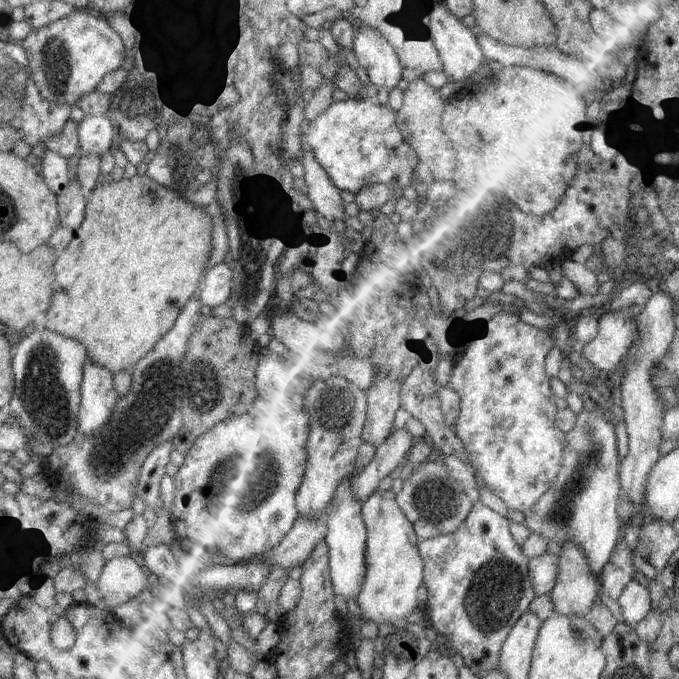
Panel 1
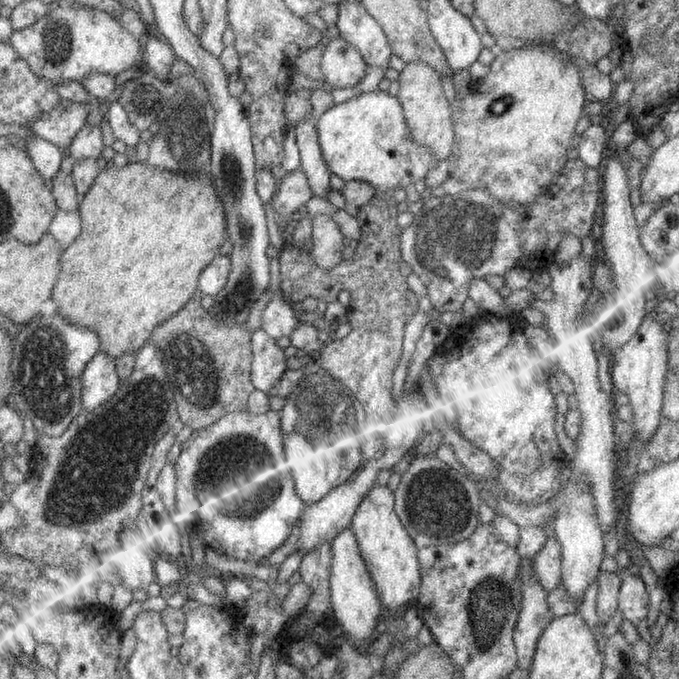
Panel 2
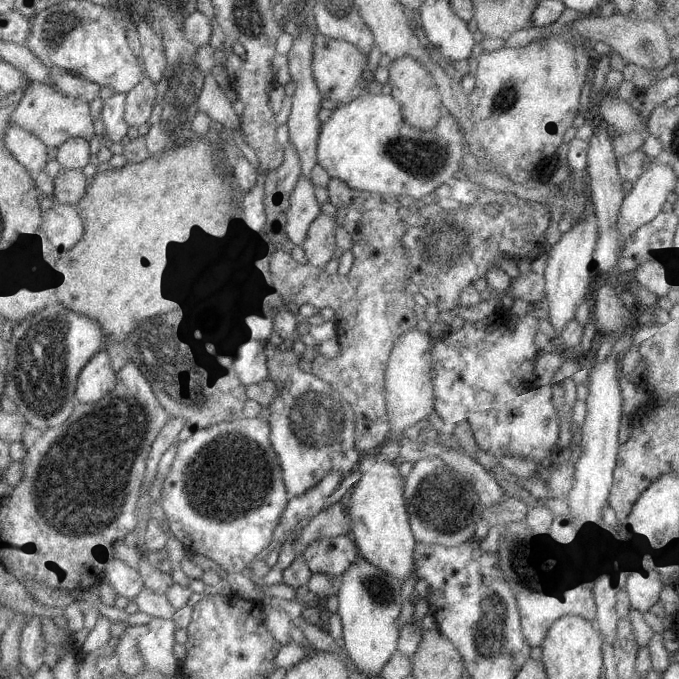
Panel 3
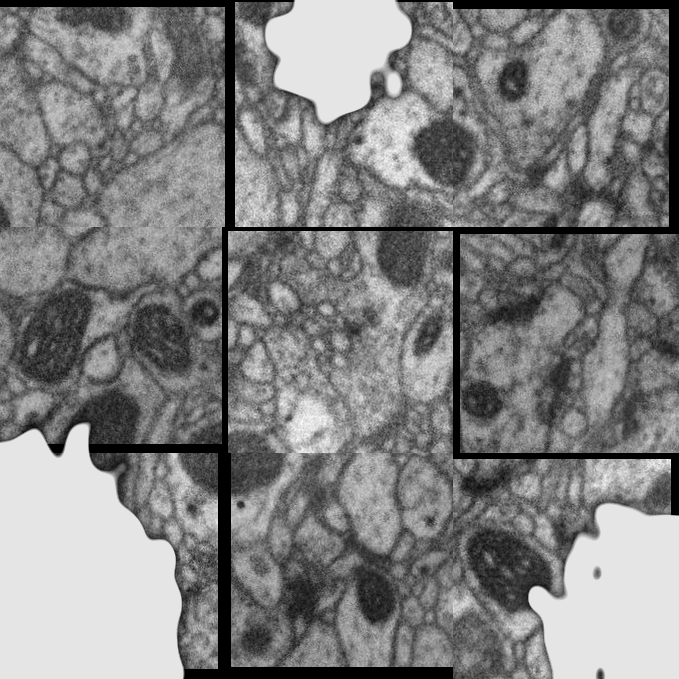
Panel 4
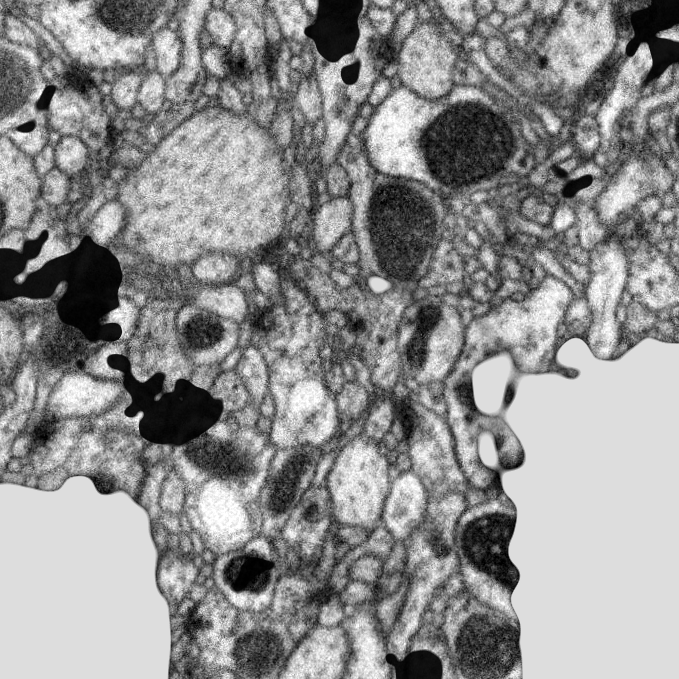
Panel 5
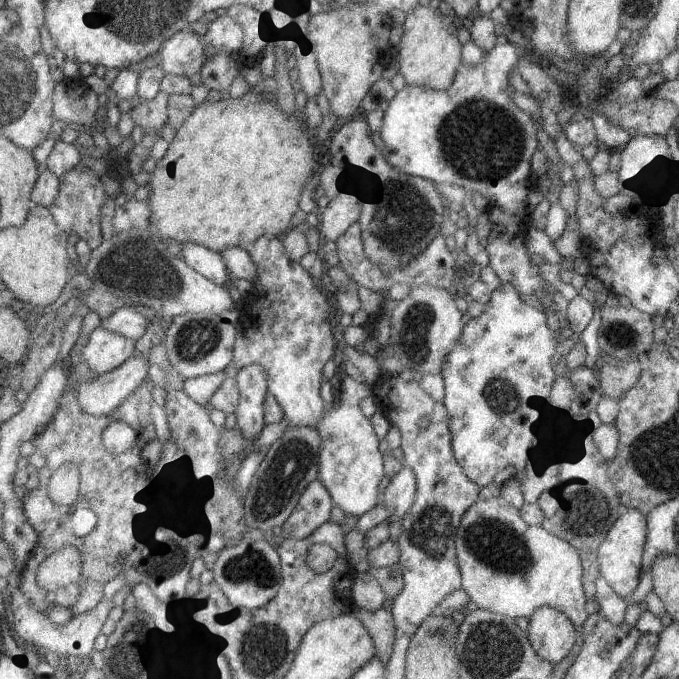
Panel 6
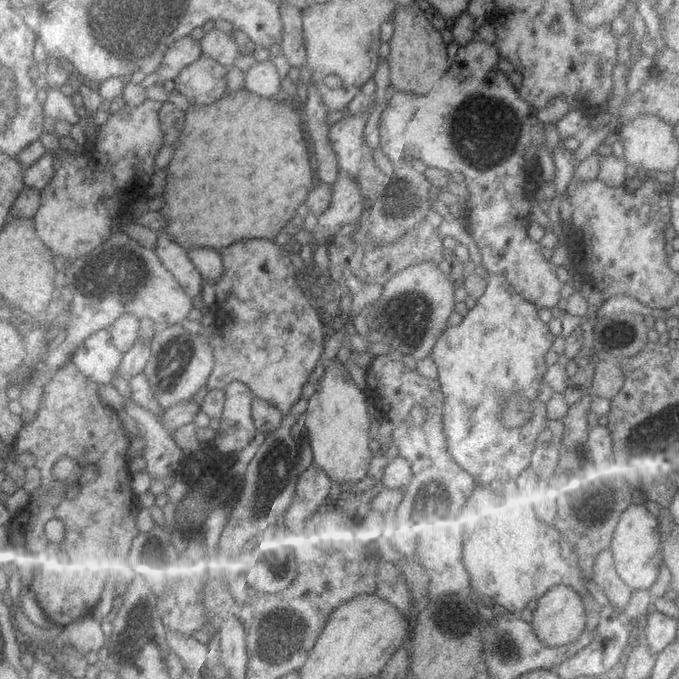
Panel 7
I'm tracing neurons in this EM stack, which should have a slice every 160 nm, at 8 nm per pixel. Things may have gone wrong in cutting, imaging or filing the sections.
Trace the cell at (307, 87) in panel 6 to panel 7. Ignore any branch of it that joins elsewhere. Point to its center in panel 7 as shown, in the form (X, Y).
(292, 47)

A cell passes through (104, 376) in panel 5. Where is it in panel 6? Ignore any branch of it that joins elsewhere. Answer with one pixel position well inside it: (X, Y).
(106, 351)

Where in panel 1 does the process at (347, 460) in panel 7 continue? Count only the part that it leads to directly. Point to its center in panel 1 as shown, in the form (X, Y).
(394, 569)

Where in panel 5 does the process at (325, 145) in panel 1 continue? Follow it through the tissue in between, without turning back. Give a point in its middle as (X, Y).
(464, 144)

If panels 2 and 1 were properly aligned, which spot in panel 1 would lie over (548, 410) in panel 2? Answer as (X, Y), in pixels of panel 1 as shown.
(549, 406)

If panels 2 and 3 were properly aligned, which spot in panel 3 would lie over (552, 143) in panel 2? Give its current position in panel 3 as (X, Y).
(545, 148)

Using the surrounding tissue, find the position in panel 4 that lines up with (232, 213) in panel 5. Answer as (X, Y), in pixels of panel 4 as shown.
(240, 214)

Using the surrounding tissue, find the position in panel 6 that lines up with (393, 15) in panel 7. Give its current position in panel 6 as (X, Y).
(406, 4)

